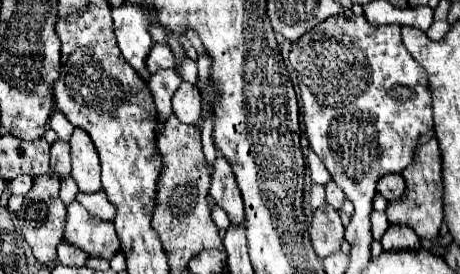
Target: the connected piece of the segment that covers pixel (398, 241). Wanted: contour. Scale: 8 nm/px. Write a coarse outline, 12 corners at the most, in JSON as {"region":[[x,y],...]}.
{"region":[[391,225],[381,245],[419,249],[419,237],[409,225]]}

